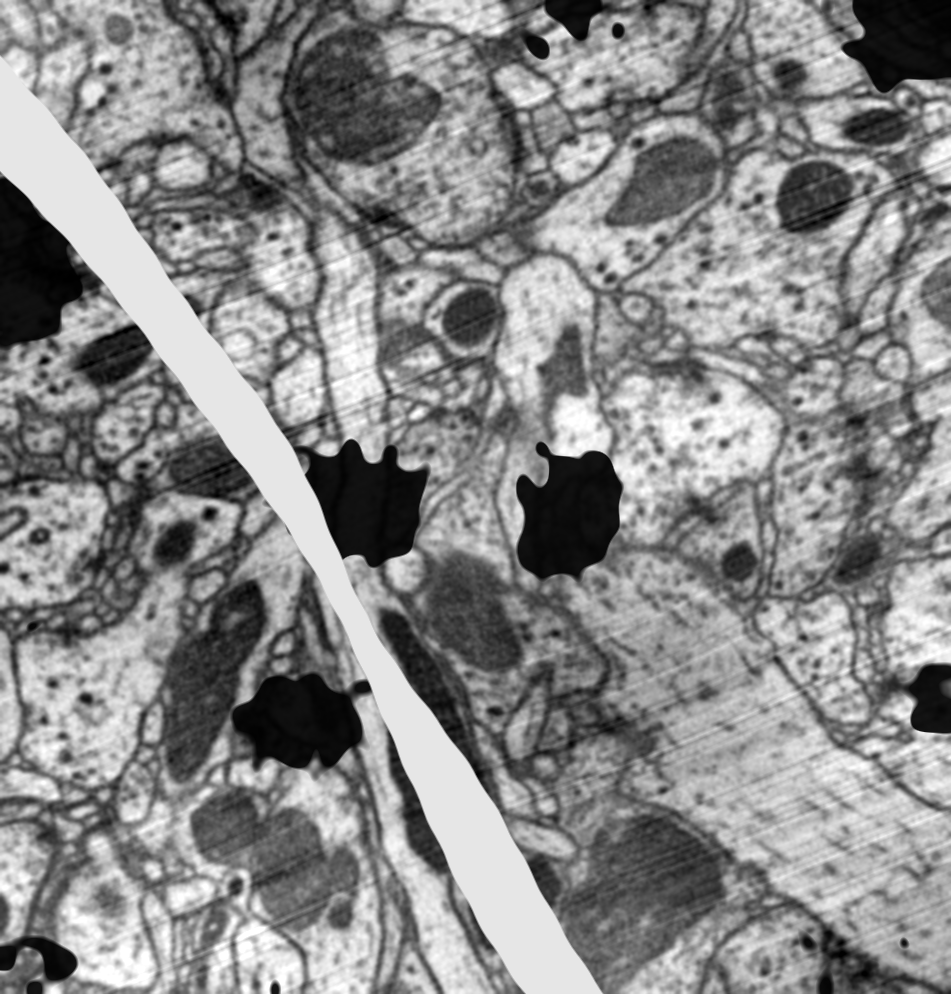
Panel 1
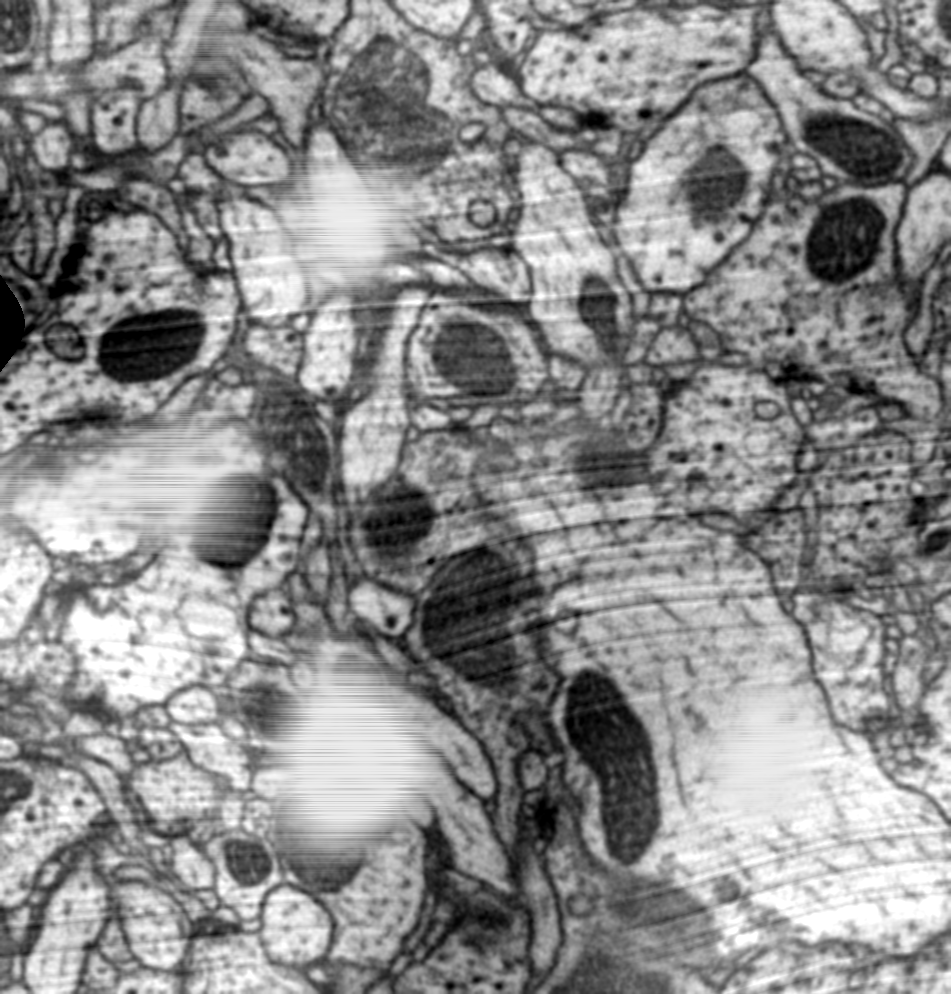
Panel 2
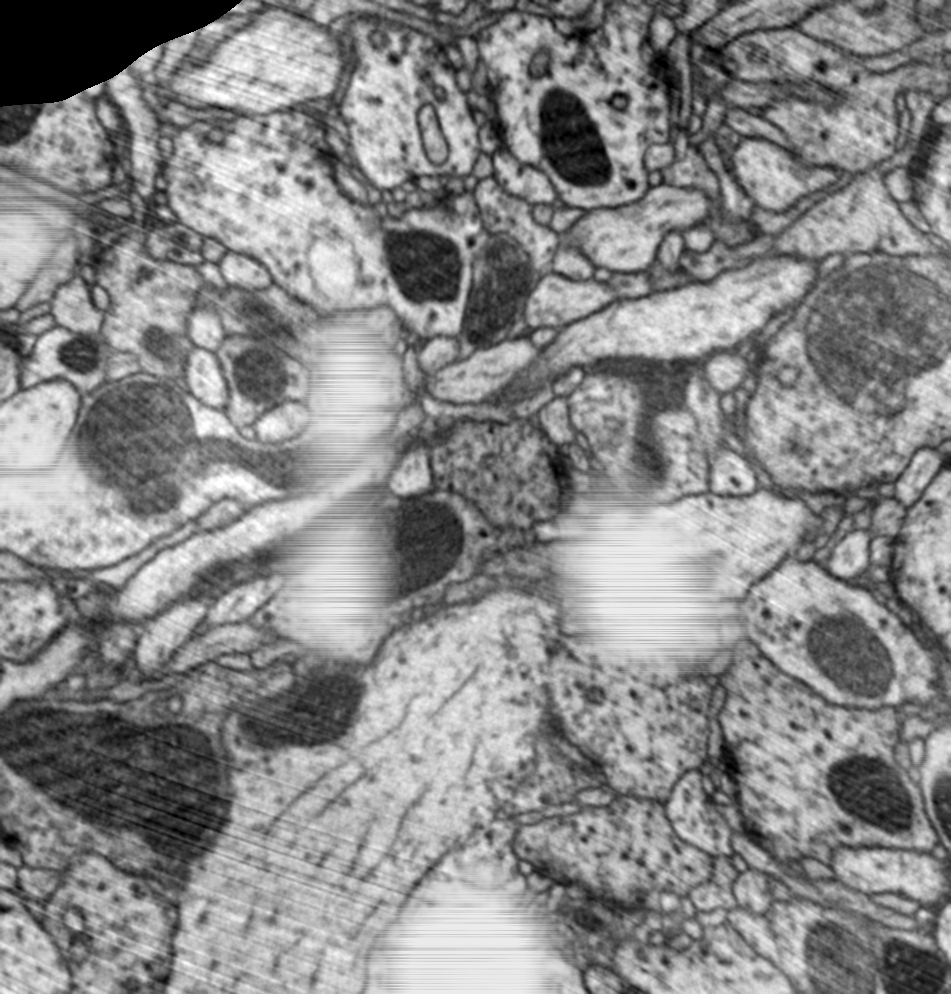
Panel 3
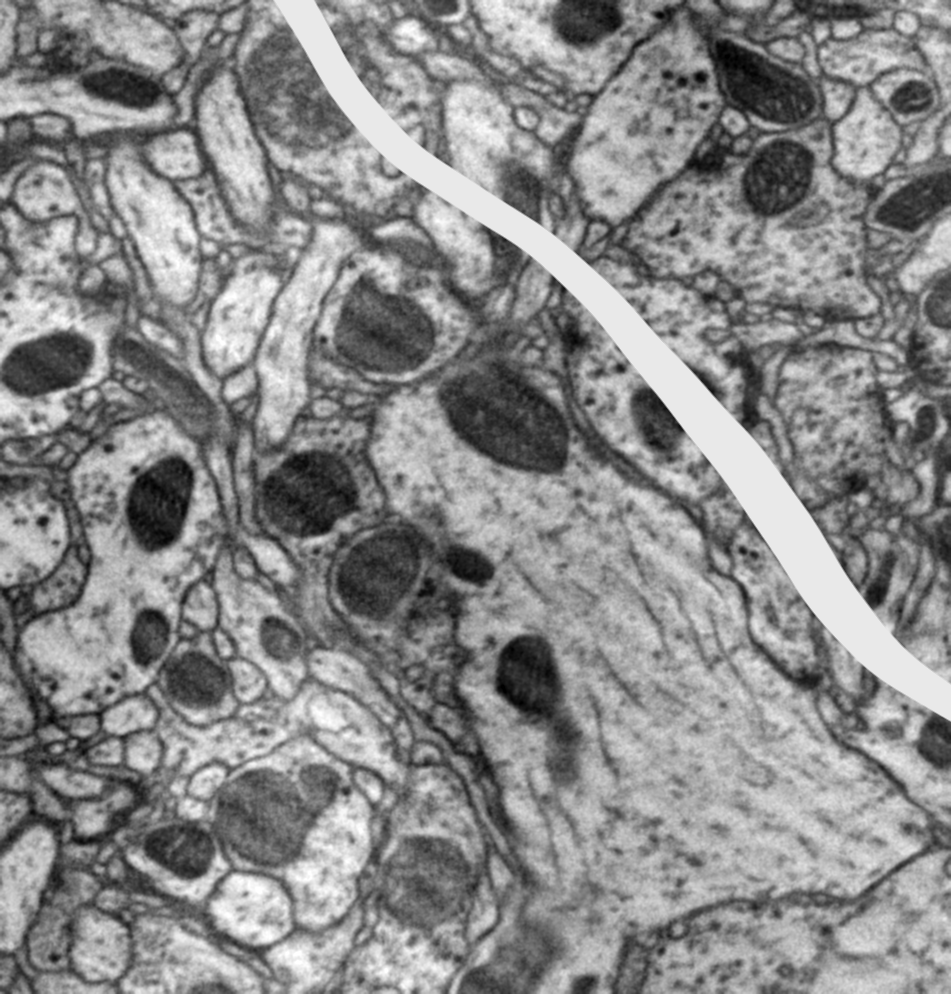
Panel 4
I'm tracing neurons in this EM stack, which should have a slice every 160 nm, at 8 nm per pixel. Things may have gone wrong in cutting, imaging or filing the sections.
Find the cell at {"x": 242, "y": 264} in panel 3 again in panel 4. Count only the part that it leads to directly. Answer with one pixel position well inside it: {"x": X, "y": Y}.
{"x": 138, "y": 714}

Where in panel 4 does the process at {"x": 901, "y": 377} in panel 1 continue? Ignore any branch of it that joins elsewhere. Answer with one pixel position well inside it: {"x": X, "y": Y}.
{"x": 742, "y": 215}

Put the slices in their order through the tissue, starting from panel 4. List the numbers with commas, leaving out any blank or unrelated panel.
4, 2, 3, 1

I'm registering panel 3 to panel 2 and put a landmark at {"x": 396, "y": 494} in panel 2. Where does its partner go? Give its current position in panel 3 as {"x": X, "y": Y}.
{"x": 487, "y": 409}

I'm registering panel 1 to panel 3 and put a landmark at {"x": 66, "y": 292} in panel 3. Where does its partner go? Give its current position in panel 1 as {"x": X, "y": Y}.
{"x": 161, "y": 904}

